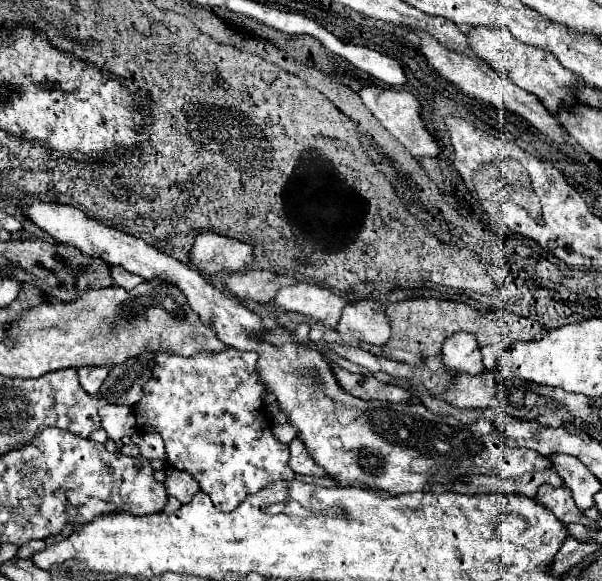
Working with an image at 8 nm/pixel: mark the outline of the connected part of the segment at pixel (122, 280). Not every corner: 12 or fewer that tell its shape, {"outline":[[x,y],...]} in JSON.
{"outline":[[111,266],[111,278],[117,286],[133,290],[143,278]]}

